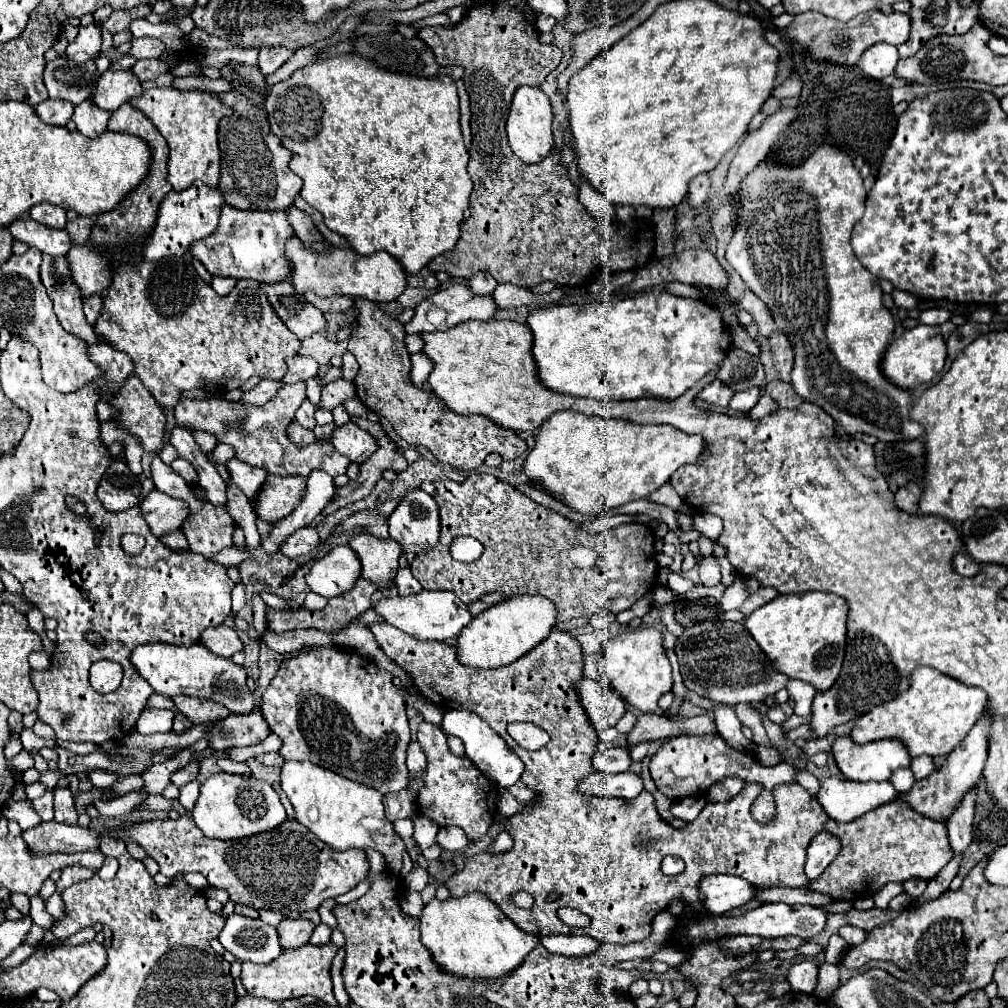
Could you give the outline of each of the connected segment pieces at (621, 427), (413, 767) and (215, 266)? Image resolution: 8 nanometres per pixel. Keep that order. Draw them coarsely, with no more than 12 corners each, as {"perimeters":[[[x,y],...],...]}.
{"perimeters":[[[550,415],[530,481],[580,513],[646,499],[704,439]],[[416,741],[410,743],[406,753],[410,777],[426,765],[426,755]],[[224,205],[190,253],[210,275],[280,283],[294,229],[282,211]]]}

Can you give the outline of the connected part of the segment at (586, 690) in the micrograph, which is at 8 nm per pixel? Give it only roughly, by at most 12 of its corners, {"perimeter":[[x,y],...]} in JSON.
{"perimeter":[[582,679],[578,689],[596,729],[616,727],[626,705],[602,683]]}

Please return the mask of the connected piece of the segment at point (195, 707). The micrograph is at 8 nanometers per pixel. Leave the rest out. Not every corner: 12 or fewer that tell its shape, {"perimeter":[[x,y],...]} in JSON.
{"perimeter":[[178,697],[174,703],[192,723],[230,713],[210,699]]}

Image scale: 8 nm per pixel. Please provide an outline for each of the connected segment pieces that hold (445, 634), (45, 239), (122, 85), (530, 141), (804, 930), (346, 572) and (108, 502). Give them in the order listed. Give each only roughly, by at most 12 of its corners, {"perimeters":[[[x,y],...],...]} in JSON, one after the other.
{"perimeters":[[[446,591],[384,597],[372,607],[420,641],[448,641],[470,623]],[[16,219],[8,231],[16,241],[48,255],[70,249],[64,229],[34,219]],[[130,69],[102,73],[92,99],[106,111],[142,93]],[[540,87],[514,93],[508,143],[524,163],[554,147],[554,113]],[[764,903],[740,917],[686,921],[680,937],[814,939],[824,907]],[[348,545],[334,547],[306,573],[324,597],[348,591],[360,559]],[[120,459],[98,485],[106,511],[140,503],[142,483]]]}

